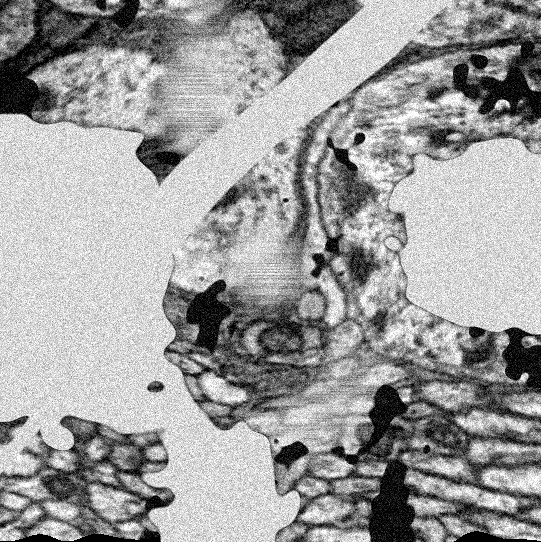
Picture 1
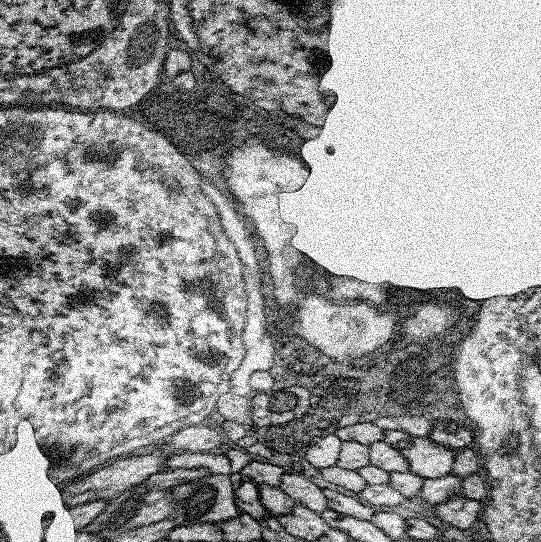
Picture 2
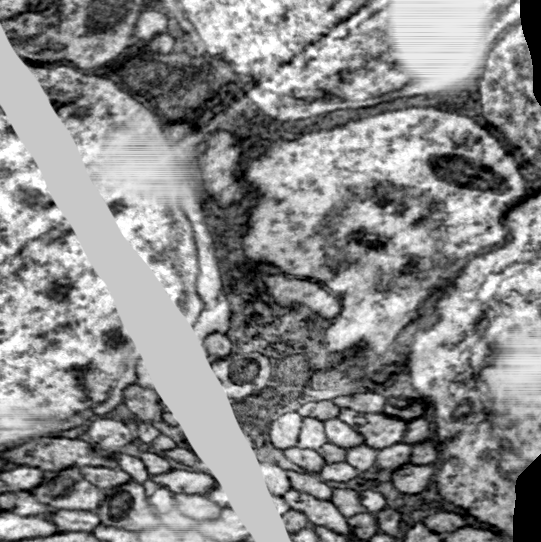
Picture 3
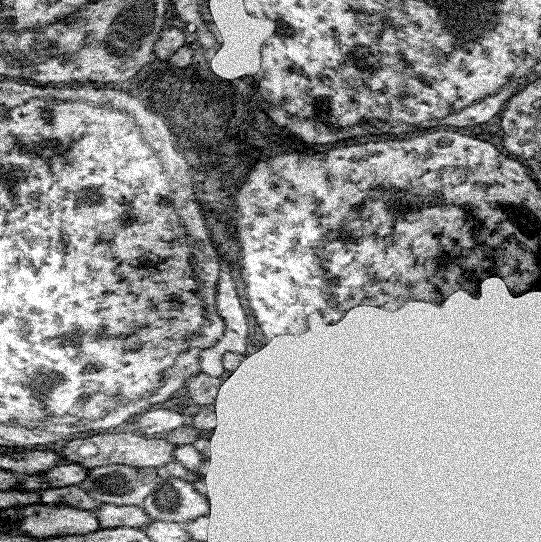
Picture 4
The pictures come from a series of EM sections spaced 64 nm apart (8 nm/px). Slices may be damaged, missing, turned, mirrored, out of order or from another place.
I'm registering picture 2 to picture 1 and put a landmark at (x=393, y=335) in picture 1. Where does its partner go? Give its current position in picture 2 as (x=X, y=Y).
(x=176, y=409)

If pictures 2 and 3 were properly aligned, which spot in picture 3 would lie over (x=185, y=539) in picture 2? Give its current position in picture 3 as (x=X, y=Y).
(x=100, y=538)

